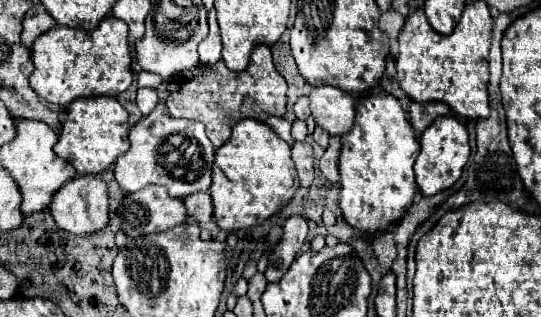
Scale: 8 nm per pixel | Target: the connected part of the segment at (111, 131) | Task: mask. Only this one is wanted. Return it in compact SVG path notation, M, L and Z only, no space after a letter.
M89 96L77 98L67 108L67 120L63 122L59 140L55 144L55 154L69 160L77 174L99 174L109 168L117 156L129 148L129 124L127 110L111 96Z

